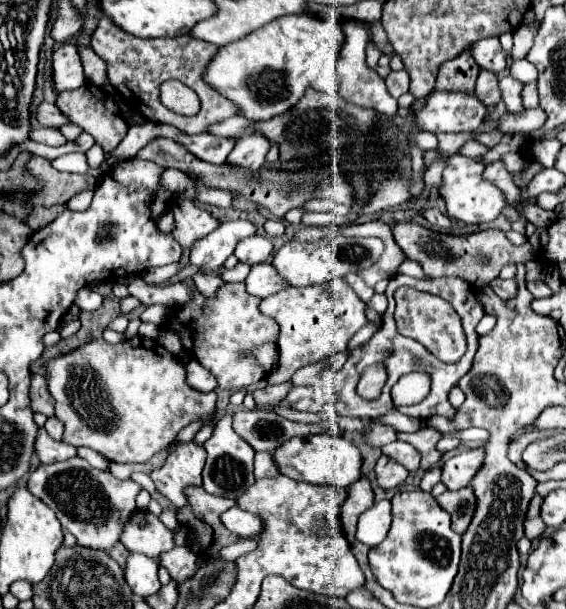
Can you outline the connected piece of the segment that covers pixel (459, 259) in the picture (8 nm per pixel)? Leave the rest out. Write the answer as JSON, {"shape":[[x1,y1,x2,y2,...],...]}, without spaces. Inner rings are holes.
{"shape":[[403,221,395,223,391,227,395,243,405,253,405,259,417,261,425,275,429,277,461,277,475,287,489,285,507,263,527,263,533,259,535,249,529,241,523,245,513,245,501,229,487,229,471,235,449,235,449,233,437,233,431,231,419,223]]}

